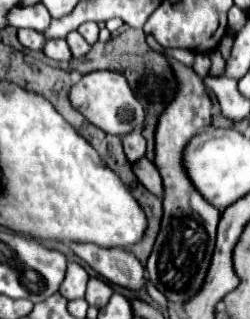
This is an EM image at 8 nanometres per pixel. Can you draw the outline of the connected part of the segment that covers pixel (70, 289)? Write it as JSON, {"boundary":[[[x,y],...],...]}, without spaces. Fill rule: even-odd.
{"boundary":[[[68,263],[68,271],[66,271],[66,277],[60,285],[60,293],[68,299],[68,301],[74,301],[74,299],[82,299],[84,293],[86,293],[86,283],[88,283],[88,273],[84,271],[82,265],[78,263]]]}

